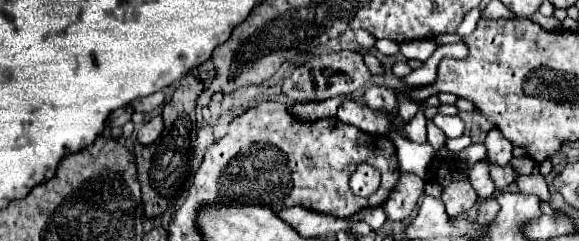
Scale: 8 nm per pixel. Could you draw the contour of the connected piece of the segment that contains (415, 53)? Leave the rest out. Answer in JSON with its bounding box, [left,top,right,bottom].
[399,40,437,62]

